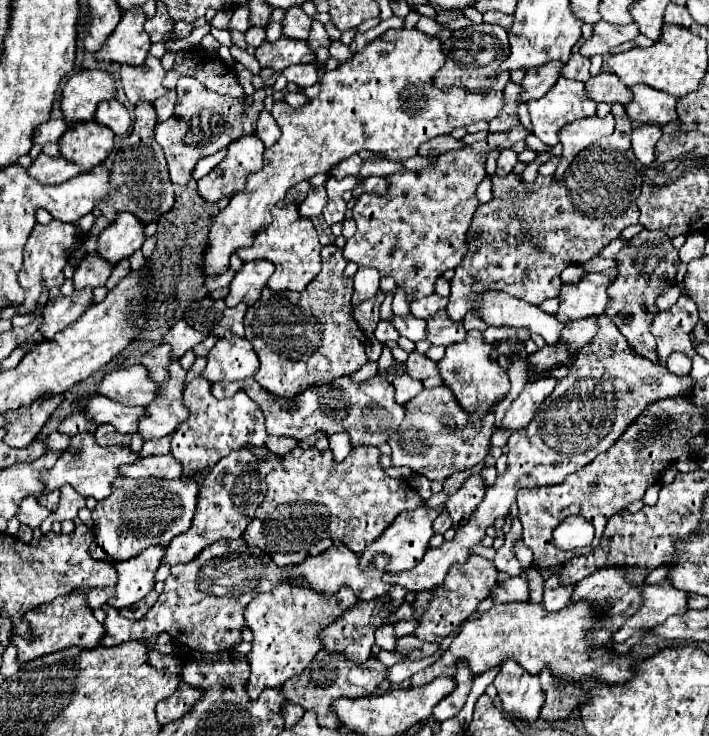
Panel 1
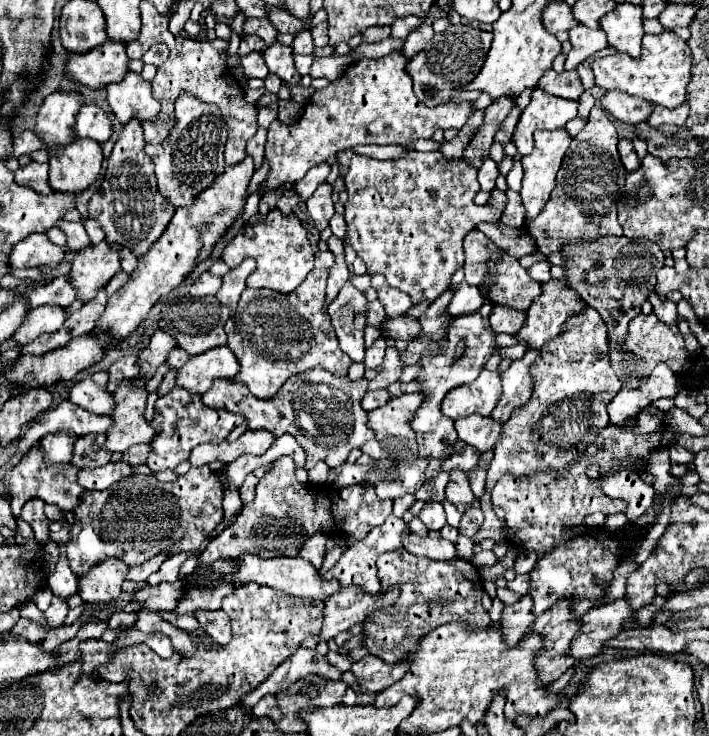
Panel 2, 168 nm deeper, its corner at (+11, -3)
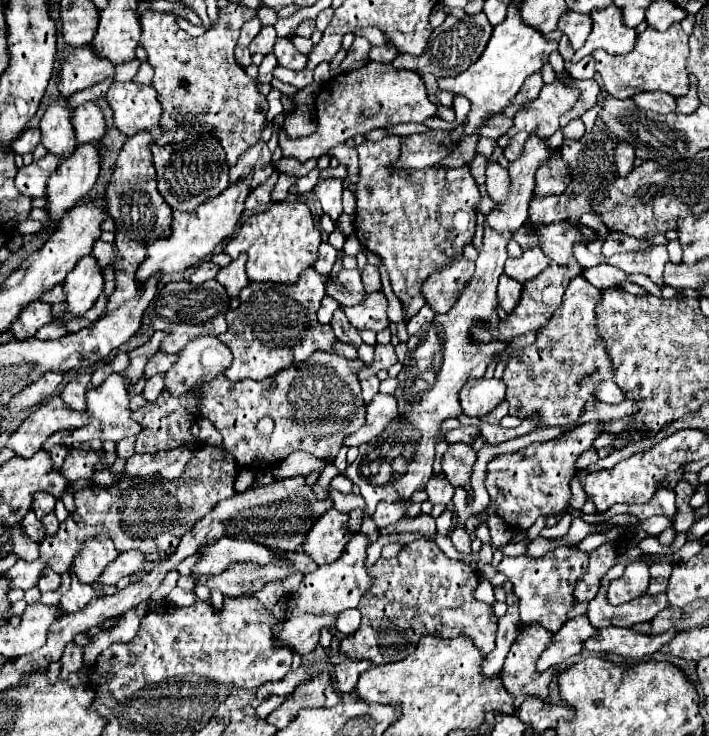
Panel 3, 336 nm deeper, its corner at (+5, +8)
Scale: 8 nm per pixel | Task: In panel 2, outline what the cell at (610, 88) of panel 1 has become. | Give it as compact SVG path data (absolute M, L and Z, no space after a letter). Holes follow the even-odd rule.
M608 92L602 96L600 104L620 122L626 124L638 124L642 120L648 120L652 114L652 104L640 98L632 98L624 92Z

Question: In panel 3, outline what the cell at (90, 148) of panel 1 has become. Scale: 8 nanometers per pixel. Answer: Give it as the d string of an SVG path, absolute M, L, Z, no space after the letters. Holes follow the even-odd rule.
M92 143L78 145L70 157L62 159L48 179L46 207L50 209L50 221L60 221L92 189L100 173L100 163L100 153Z

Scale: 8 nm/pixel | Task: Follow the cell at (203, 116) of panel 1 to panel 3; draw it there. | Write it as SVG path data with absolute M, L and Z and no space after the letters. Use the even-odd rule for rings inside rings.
M202 133L194 141L176 141L168 145L152 145L154 167L158 173L158 189L166 203L174 209L194 211L202 201L218 195L228 187L230 167L226 165L224 147L212 133Z

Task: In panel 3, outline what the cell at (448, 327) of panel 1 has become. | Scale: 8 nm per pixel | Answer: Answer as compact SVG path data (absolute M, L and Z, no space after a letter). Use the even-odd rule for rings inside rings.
M370 293L366 295L366 301L362 305L354 307L342 307L348 321L356 325L358 329L372 329L372 331L384 331L390 327L388 319L388 299L384 293Z

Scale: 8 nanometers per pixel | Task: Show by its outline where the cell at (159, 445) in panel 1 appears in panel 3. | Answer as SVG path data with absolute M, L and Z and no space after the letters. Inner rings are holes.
M132 437L118 441L116 455L118 455L118 457L122 457L122 459L130 459L130 457L136 453L136 451L134 451L134 443L136 443L136 439L132 439Z

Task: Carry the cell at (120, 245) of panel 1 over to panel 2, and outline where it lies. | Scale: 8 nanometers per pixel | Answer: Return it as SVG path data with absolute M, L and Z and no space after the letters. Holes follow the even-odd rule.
M104 240L76 254L68 278L70 284L76 288L76 298L84 304L90 302L116 272L120 272L118 252L112 250L110 244Z

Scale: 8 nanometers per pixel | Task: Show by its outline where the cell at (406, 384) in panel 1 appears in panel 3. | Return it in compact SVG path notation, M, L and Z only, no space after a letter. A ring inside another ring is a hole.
M372 377L372 379L366 379L366 381L360 381L360 385L362 385L362 399L364 399L364 403L370 403L372 397L378 393L380 379Z

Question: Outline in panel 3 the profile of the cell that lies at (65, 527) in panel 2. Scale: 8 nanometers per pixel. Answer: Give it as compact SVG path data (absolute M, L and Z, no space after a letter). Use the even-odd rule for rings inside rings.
M30 511L30 513L26 513L26 517L24 517L22 525L26 527L26 535L28 535L32 541L40 543L40 541L44 541L44 539L46 539L46 529L44 529L42 521L40 521L32 511Z

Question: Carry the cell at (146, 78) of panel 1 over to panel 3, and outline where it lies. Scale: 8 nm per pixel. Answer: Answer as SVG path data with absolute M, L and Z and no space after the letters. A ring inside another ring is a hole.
M114 81L106 93L106 101L114 111L116 127L126 137L132 137L142 129L150 131L154 141L160 137L162 105L158 103L156 89L152 85L140 85L134 81Z

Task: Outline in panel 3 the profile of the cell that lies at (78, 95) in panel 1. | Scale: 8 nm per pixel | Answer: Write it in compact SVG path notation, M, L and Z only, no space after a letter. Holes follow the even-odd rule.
M60 95L48 105L44 117L40 119L42 145L58 157L68 157L76 147L72 111L74 109L68 107L68 97Z

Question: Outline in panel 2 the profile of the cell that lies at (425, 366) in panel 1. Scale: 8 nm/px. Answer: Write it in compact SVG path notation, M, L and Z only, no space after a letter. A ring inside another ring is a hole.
M388 348L386 350L386 358L382 362L382 368L378 370L376 378L370 380L368 390L378 390L378 388L386 388L388 384L396 382L402 374L402 364L400 364L400 356L396 348Z

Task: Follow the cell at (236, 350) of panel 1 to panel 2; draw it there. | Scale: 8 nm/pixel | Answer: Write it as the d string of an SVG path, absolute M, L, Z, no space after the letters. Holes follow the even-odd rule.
M228 346L212 348L204 354L190 356L188 362L176 372L176 386L192 392L204 394L216 378L232 378L240 364Z

